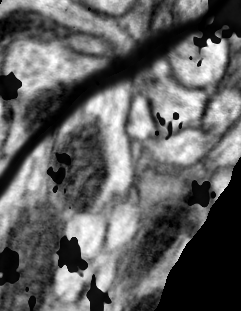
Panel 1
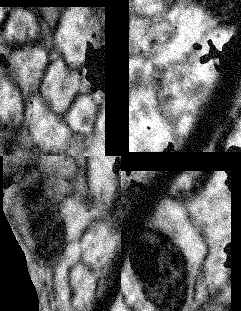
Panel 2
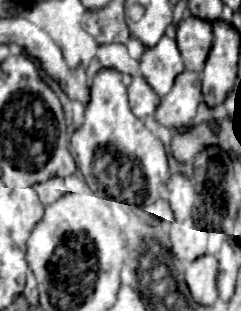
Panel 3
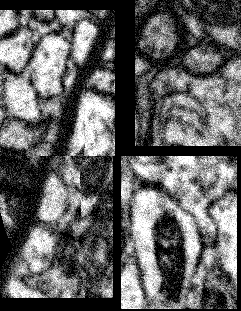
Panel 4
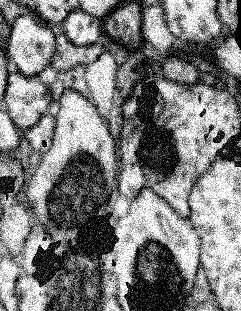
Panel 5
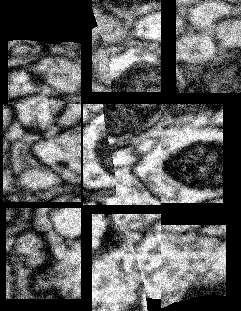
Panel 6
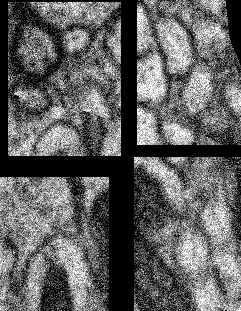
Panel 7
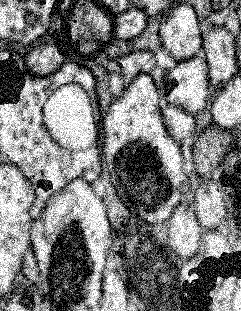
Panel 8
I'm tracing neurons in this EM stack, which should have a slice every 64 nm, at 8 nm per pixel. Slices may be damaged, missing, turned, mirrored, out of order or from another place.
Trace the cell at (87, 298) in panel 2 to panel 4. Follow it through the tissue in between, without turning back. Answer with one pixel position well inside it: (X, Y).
(35, 242)

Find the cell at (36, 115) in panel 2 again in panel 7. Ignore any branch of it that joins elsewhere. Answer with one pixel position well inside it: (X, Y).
(199, 87)

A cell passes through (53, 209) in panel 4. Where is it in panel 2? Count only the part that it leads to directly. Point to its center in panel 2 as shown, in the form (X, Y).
(98, 247)

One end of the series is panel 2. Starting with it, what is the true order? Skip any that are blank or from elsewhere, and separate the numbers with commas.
2, 3, 1, 5, 6, 8, 7, 4

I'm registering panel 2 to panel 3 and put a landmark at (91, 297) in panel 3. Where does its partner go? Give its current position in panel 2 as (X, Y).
(148, 297)

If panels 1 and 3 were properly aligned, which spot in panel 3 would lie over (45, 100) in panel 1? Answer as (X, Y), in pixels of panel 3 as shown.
(9, 126)

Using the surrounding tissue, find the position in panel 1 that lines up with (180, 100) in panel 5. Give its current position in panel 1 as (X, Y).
(77, 64)

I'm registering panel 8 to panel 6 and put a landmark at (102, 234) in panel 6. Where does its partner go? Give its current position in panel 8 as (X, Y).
(69, 132)

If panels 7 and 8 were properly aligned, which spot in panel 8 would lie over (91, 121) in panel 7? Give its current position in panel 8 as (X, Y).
(101, 86)

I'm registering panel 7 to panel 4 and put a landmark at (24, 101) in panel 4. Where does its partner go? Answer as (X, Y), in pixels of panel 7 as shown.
(200, 77)

